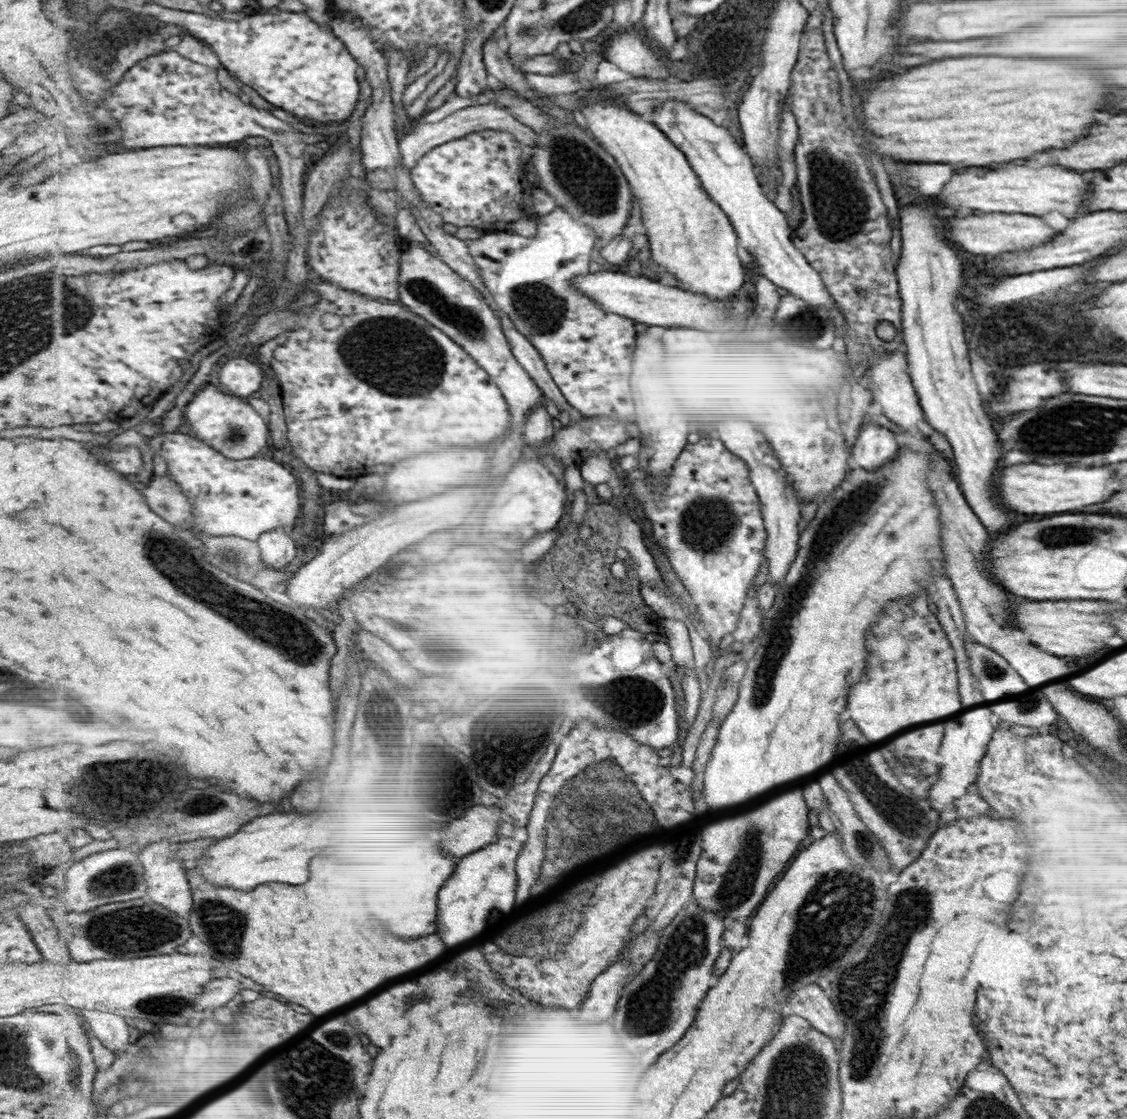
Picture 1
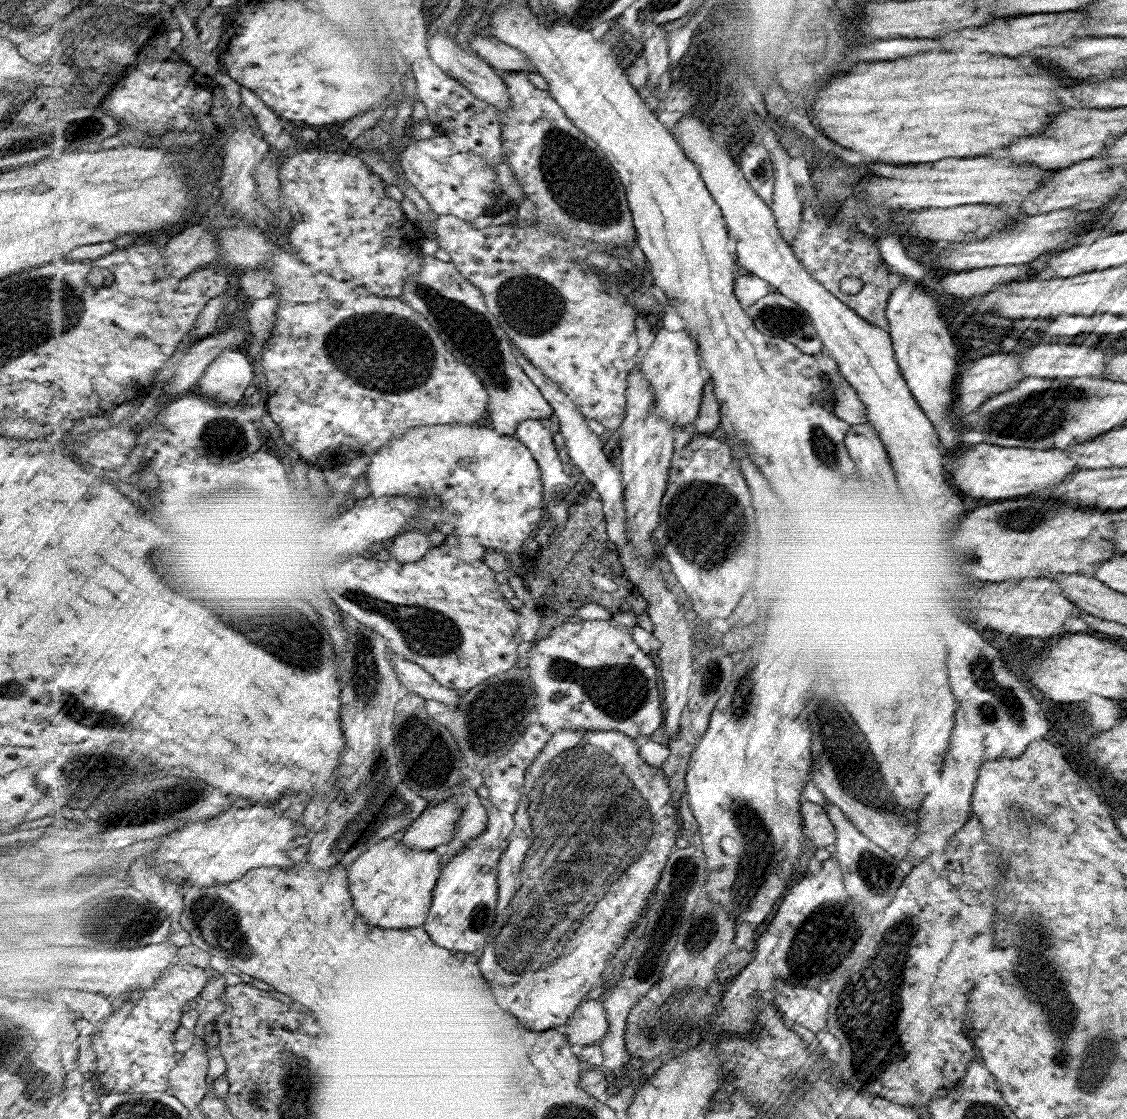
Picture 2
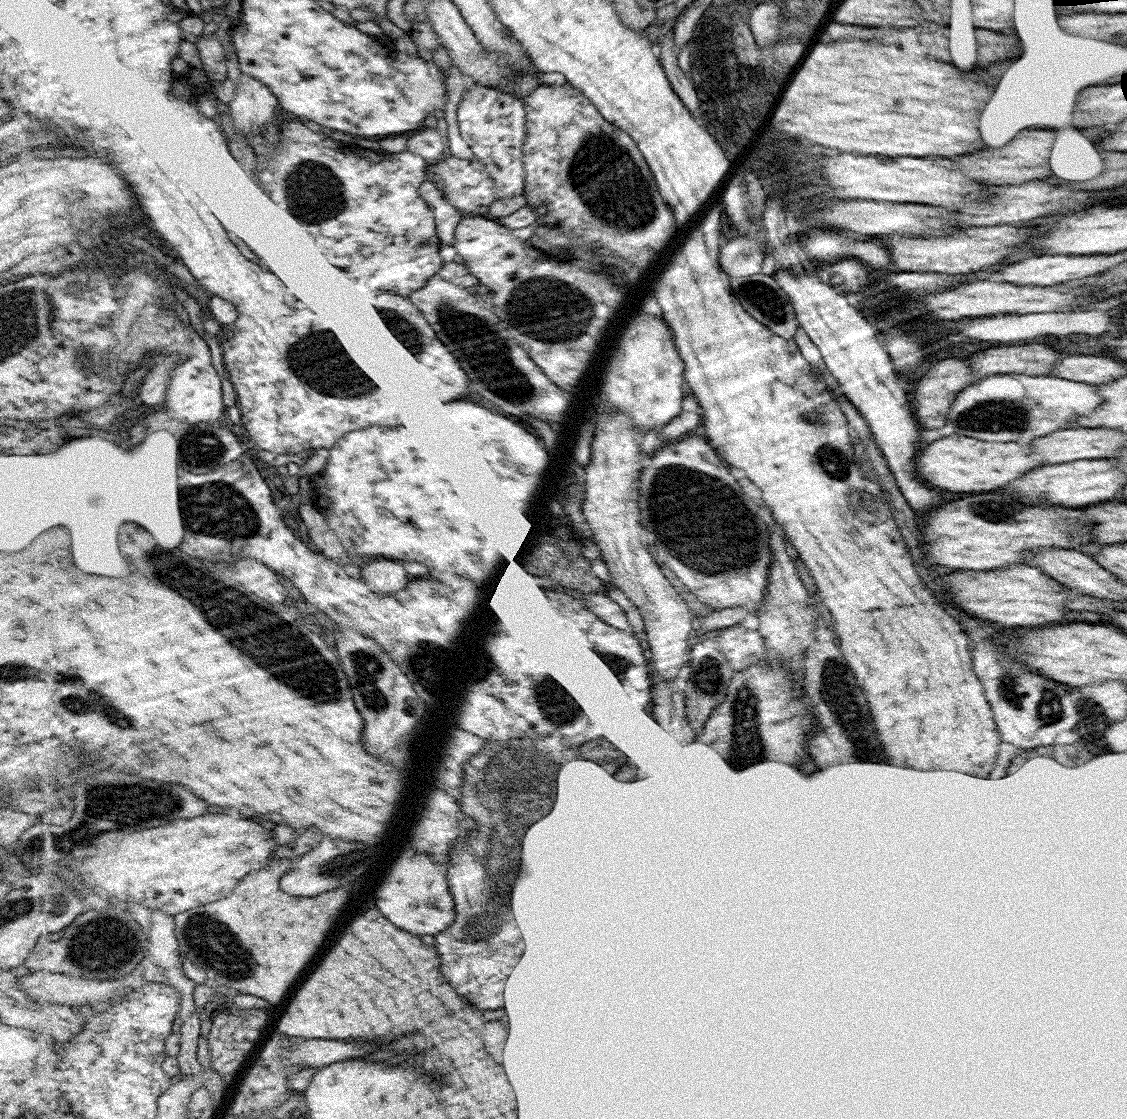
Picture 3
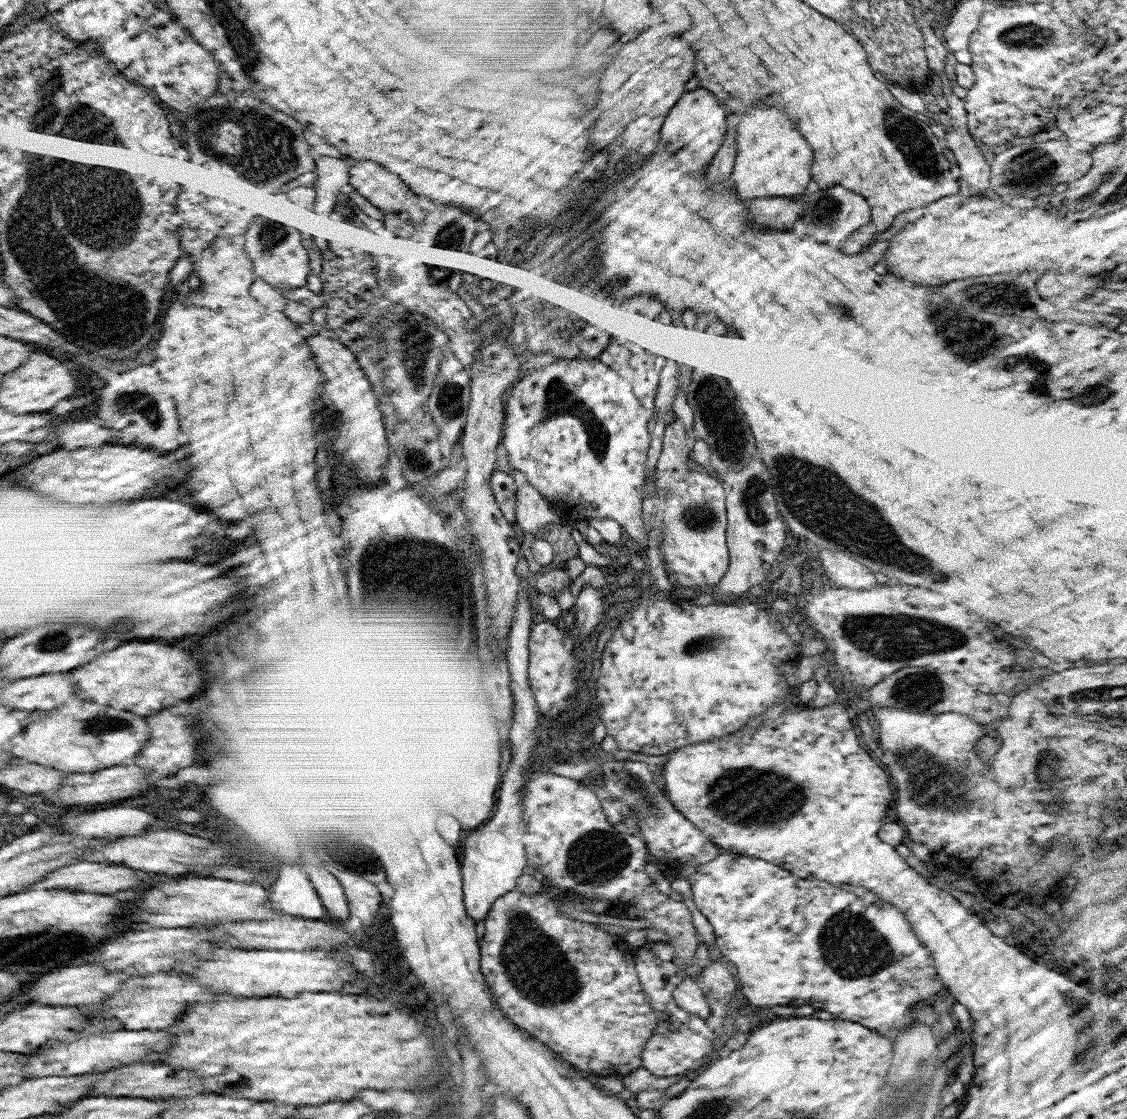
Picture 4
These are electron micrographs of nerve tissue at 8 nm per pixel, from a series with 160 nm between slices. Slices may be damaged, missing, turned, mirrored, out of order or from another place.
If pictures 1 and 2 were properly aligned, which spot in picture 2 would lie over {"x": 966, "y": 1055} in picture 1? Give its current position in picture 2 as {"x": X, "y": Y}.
{"x": 971, "y": 1064}

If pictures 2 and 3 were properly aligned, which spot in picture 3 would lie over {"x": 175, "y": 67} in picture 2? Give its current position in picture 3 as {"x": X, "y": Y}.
{"x": 180, "y": 49}

